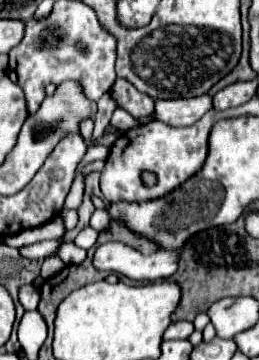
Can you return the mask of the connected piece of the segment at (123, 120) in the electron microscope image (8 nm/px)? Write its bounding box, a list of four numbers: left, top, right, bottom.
[110,109,140,133]

